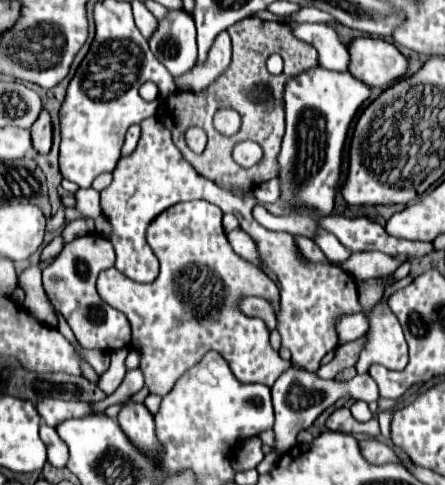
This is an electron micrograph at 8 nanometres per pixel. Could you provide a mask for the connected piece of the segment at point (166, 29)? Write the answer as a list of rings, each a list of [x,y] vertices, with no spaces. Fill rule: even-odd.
[[[168,10],[148,42],[172,76],[180,76],[196,64],[196,26],[186,10]]]

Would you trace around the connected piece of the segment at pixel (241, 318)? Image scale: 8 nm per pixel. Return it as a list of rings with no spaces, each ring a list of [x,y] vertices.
[[[204,200],[176,204],[176,208],[168,208],[154,218],[146,240],[160,260],[160,274],[154,282],[134,282],[115,267],[98,276],[100,298],[128,316],[132,326],[130,346],[140,352],[138,368],[144,374],[144,386],[152,394],[166,396],[186,368],[198,364],[210,350],[216,350],[228,362],[242,384],[272,386],[290,368],[290,362],[272,350],[266,324],[240,312],[238,300],[255,296],[278,302],[279,288],[262,270],[230,248],[222,228],[222,210]]]

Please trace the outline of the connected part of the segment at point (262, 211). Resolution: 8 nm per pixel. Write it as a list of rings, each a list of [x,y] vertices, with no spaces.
[[[260,204],[254,208],[254,220],[258,224],[266,226],[266,230],[282,230],[282,232],[290,232],[294,236],[306,236],[312,240],[318,232],[318,222],[306,214],[294,212],[288,216],[274,216]]]

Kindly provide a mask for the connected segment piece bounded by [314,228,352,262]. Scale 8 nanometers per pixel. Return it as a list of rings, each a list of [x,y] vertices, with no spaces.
[[[320,228],[320,234],[318,234],[318,240],[314,240],[320,250],[324,252],[324,256],[330,260],[330,262],[346,262],[350,258],[350,250],[346,246],[342,246],[338,242],[338,238],[330,232],[326,232],[324,228]]]

